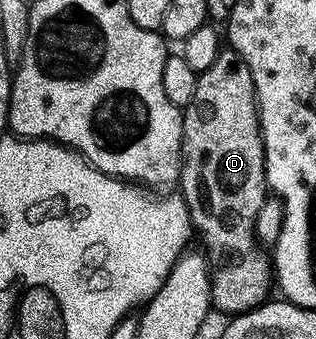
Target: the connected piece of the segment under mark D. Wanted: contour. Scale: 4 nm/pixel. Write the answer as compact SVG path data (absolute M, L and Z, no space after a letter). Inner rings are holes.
M229 47L219 48L216 59L212 59L212 67L201 70L196 83L196 91L192 94L192 103L188 103L182 115L182 172L180 174L180 196L186 203L186 210L190 213L190 224L202 236L201 248L210 266L210 299L215 310L226 315L237 315L255 309L257 305L267 300L272 293L272 261L260 247L257 233L254 232L254 221L260 215L260 207L267 204L268 186L266 183L266 156L264 155L264 143L262 142L262 128L258 122L258 96L252 79L252 71L248 71L248 63L237 51Z

